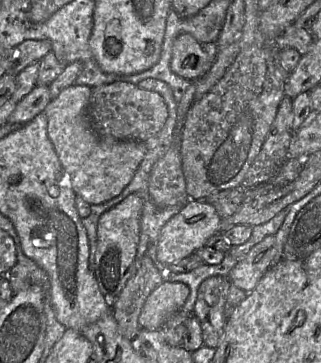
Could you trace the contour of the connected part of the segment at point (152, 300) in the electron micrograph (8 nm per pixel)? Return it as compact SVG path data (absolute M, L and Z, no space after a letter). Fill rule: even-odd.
M164 280L146 299L138 323L140 329L158 331L165 321L181 310L189 296L189 287Z

